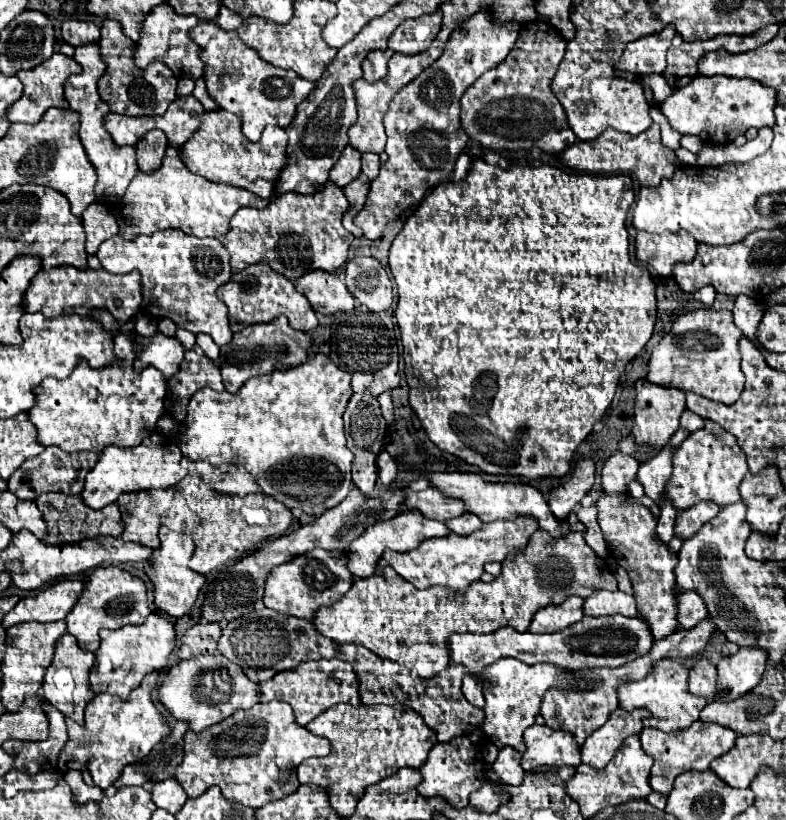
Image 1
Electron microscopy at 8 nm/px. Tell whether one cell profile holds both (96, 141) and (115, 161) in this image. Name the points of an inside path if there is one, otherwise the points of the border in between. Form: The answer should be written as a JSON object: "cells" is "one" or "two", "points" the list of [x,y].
{"cells":"one","points":[[106,150]]}

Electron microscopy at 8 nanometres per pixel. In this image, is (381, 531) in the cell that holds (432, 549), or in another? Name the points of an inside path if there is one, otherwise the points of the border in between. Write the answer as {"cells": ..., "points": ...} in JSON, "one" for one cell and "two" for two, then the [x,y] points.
{"cells":"two","points":[[378,570],[377,565],[384,552],[392,550],[396,552],[409,552],[418,548],[424,540],[447,536],[451,531]]}

